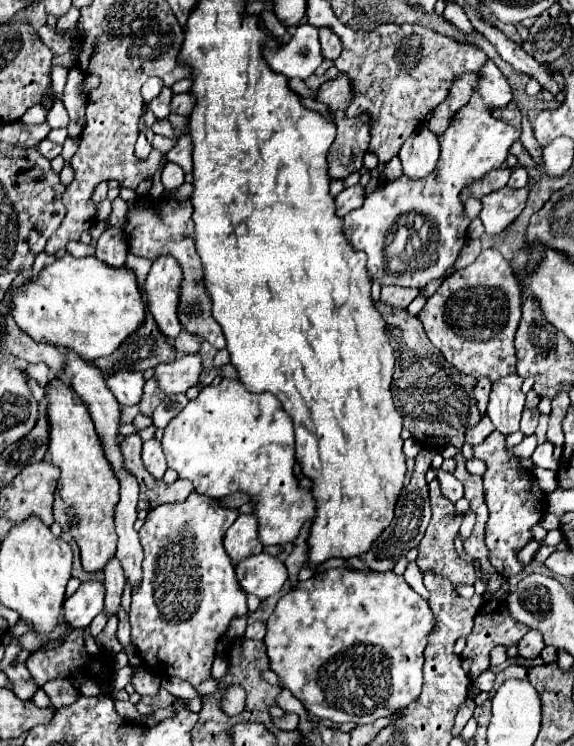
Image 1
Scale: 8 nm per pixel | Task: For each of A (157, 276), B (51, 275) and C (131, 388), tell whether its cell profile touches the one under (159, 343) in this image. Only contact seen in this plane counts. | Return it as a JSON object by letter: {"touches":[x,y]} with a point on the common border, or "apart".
{"A":{"touches":[159,327]},"B":{"touches":[124,340]},"C":{"touches":[125,369]}}

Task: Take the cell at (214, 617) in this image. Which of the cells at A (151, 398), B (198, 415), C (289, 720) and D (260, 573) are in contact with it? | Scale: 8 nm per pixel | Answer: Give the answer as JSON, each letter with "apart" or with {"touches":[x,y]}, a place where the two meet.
{"A":"apart","B":{"touches":[206,495]},"C":"apart","D":{"touches":[238,580]}}

